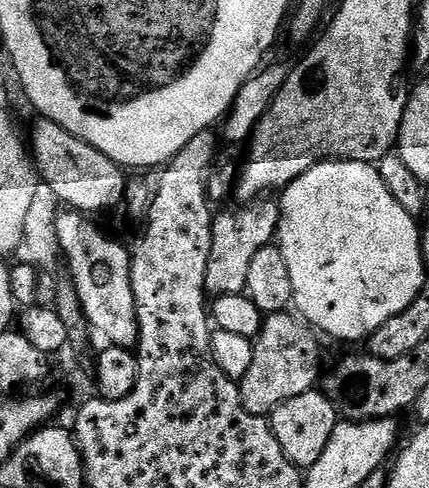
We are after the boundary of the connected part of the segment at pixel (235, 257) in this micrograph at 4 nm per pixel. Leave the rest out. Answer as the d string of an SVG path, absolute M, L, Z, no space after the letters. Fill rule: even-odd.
M267 197L246 209L239 209L243 211L223 211L220 215L218 212L212 218L213 245L209 249L209 265L205 269L205 285L208 296L241 295L246 292L249 281L249 265L253 262L253 257L257 257L257 253L261 249L272 246L279 230L279 203L273 200L274 198Z

